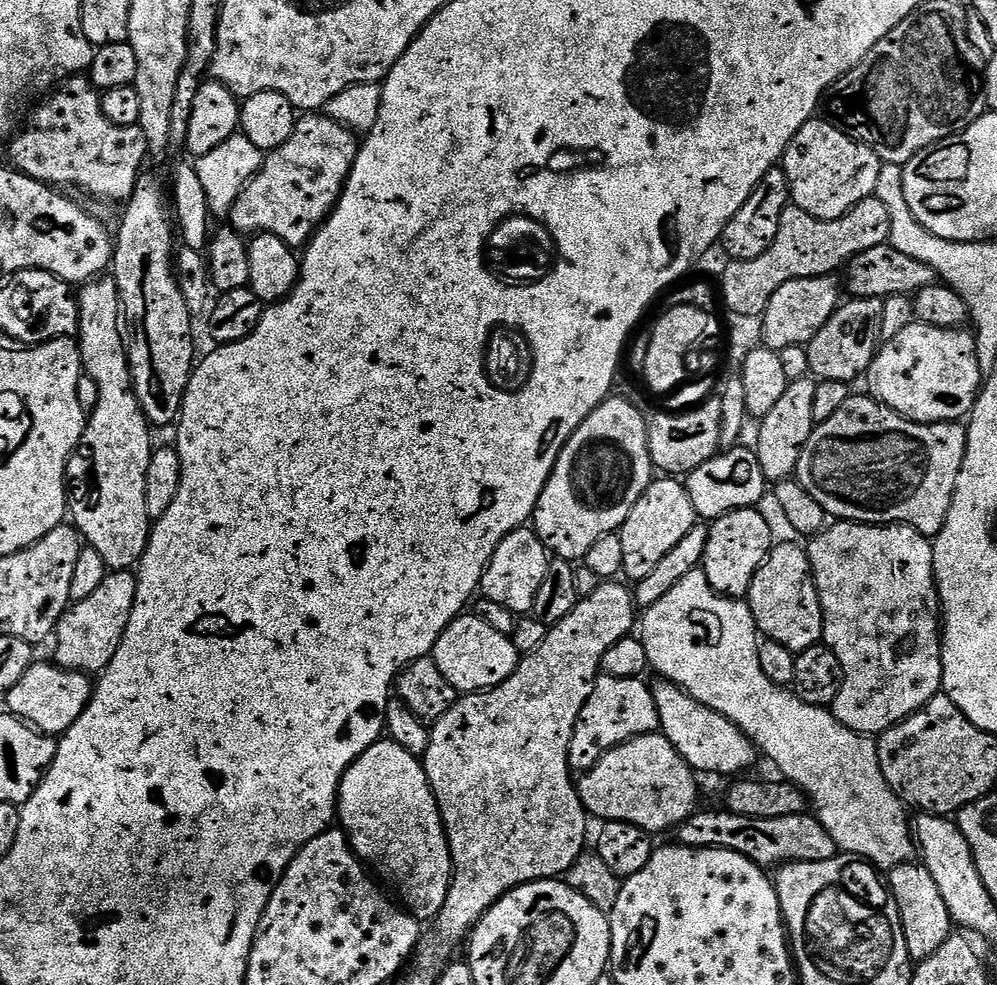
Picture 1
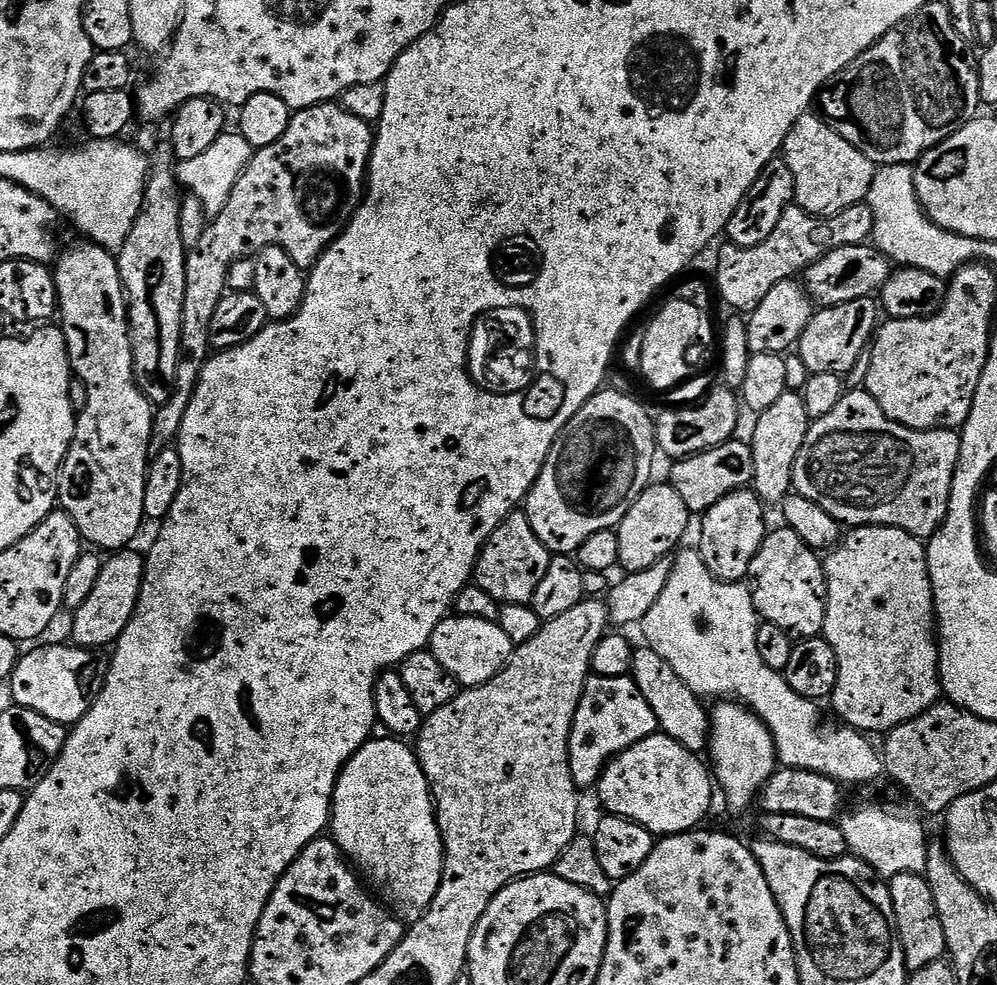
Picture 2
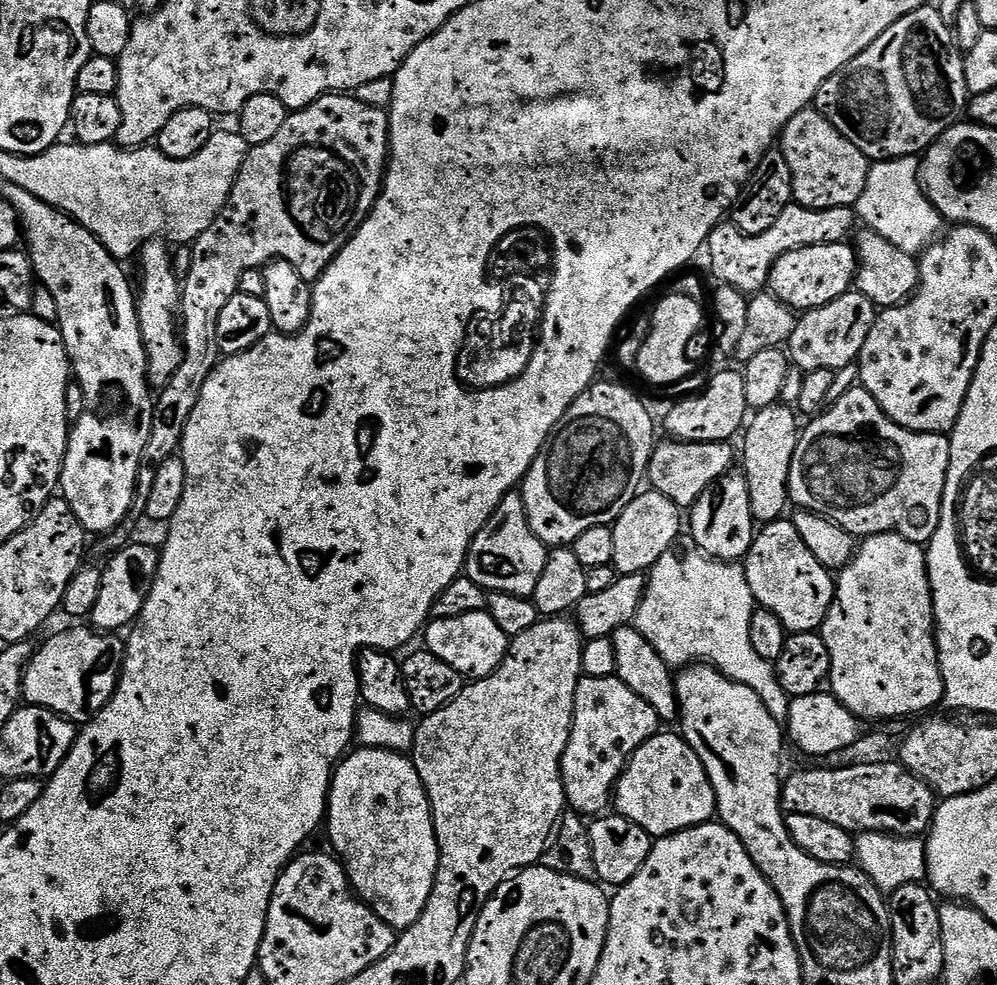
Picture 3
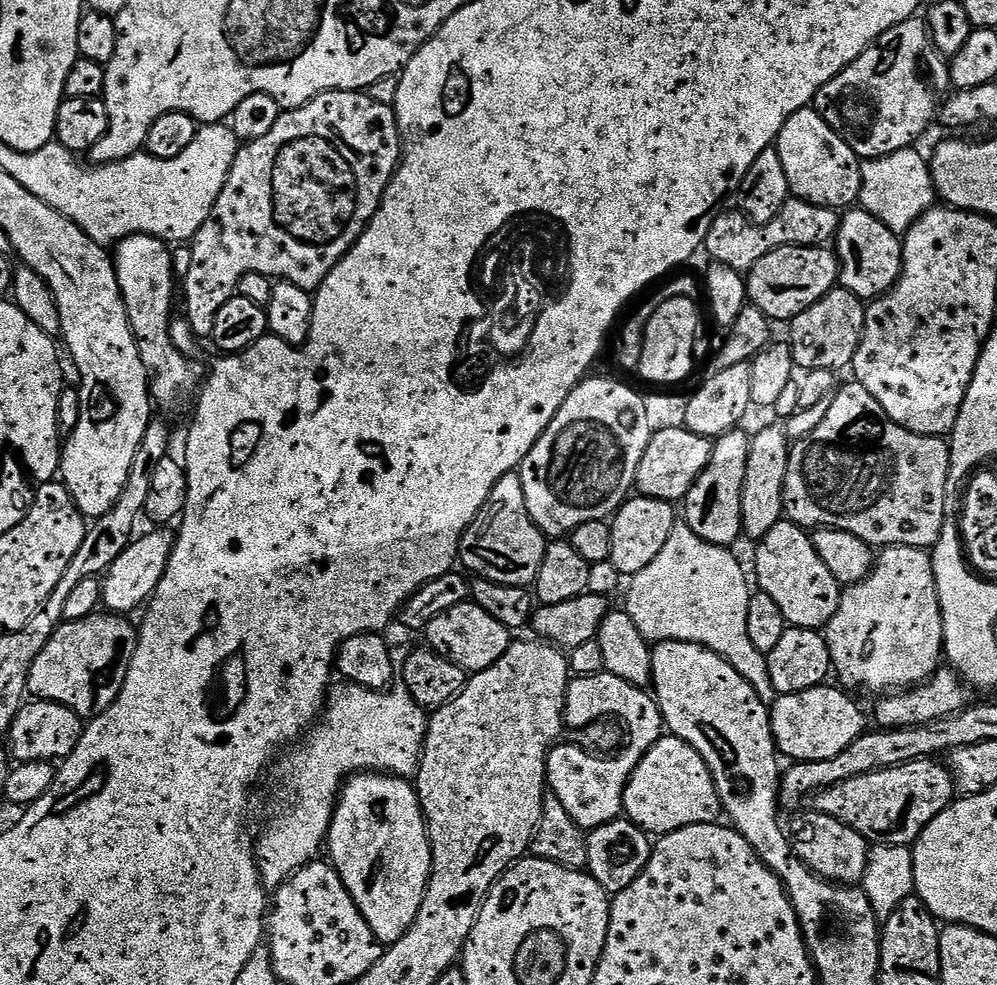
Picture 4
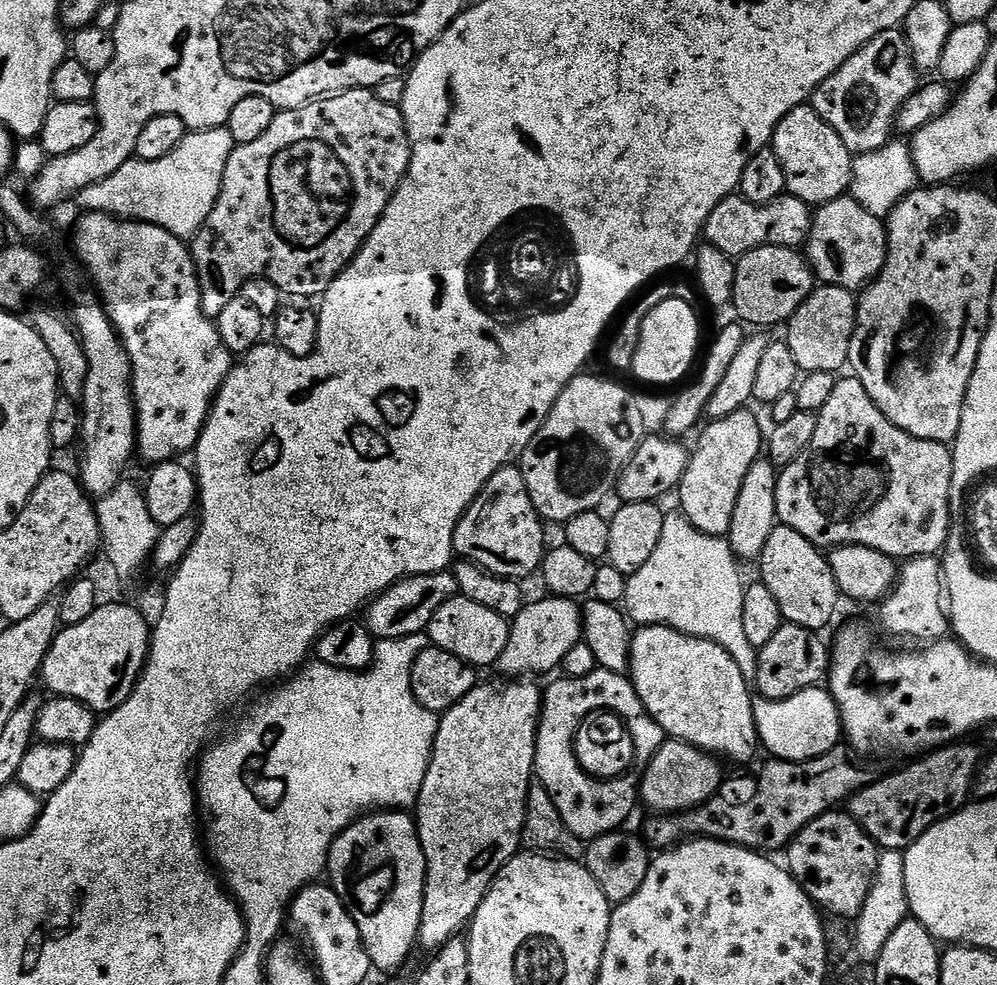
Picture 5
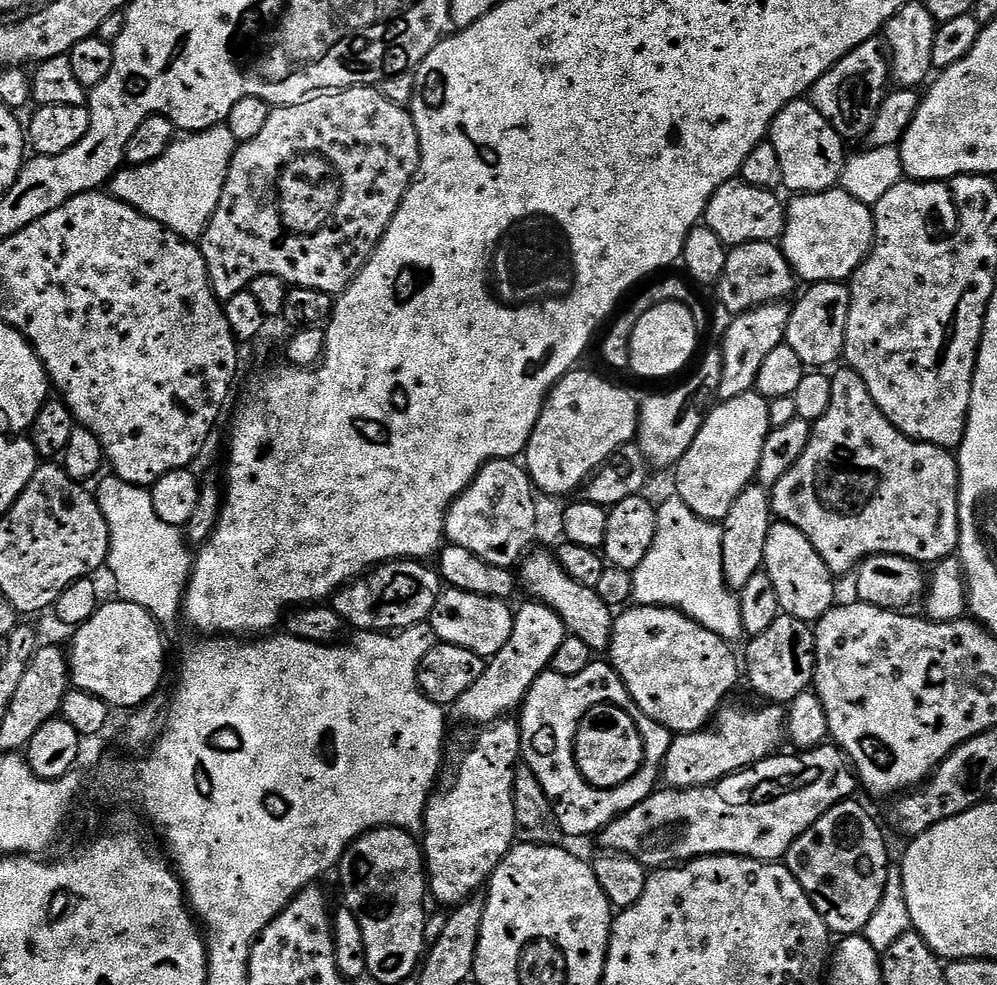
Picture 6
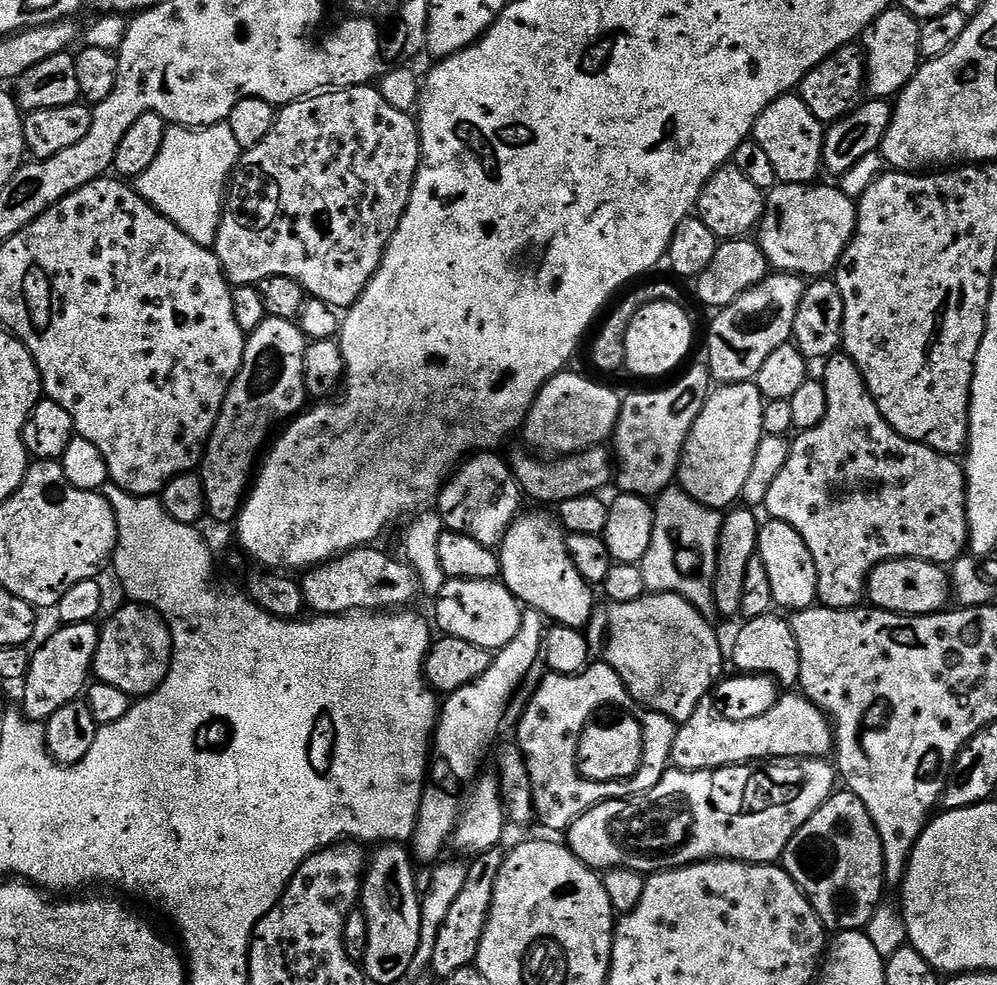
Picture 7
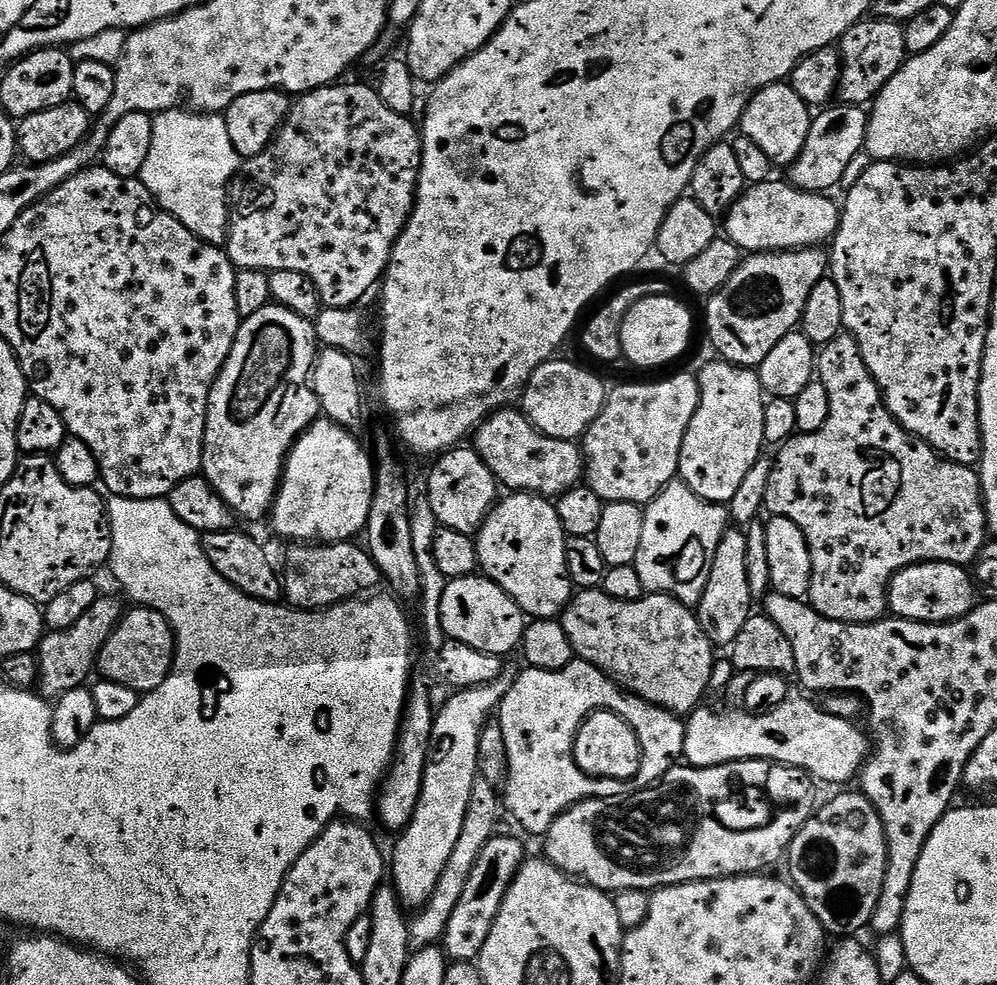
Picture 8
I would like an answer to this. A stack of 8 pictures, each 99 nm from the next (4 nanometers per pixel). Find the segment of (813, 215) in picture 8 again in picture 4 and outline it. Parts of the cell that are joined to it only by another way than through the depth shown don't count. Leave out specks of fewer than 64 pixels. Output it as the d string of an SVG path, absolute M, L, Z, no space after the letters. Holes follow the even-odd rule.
M852 208L843 213L840 229L836 231L834 251L840 259L839 287L850 290L865 302L878 300L886 295L898 282L904 265L901 237L861 208Z

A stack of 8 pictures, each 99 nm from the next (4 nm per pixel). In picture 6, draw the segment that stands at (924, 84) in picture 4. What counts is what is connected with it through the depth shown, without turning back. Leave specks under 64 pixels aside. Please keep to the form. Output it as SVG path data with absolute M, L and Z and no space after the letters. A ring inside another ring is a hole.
M873 38L862 42L846 58L842 58L812 87L810 102L834 126L834 130L845 141L863 141L876 117L876 111L882 106L890 91L890 57L888 46L883 39Z

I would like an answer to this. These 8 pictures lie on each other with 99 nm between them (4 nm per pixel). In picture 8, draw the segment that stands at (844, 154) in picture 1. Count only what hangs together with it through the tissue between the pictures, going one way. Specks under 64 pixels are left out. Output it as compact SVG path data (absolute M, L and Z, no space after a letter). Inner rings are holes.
M781 82L771 84L758 94L746 106L738 125L739 135L750 138L750 142L758 142L758 146L766 153L766 158L774 166L790 166L802 154L802 148L806 146L806 134L810 134L813 113L808 104L798 98L791 83Z

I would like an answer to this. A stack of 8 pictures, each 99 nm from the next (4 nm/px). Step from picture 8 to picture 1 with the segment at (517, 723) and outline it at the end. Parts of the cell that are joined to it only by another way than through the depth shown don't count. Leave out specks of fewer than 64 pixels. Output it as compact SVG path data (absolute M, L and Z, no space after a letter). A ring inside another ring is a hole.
M601 675L597 679L594 690L590 690L590 698L586 698L586 706L582 706L582 714L578 714L578 722L574 726L574 738L570 742L568 764L577 773L583 774L593 768L611 748L625 744L636 736L646 736L660 727L658 706L654 702L651 687L640 678L622 678L621 676Z

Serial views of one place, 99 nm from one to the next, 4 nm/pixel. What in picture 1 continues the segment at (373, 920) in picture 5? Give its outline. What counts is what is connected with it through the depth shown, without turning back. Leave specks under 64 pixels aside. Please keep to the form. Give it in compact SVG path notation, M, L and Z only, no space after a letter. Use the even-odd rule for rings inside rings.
M381 738L370 745L340 779L338 824L361 861L368 866L373 864L396 883L401 896L399 899L406 905L407 911L421 922L435 921L452 885L452 855L448 849L448 836L444 832L444 820L424 773L423 763L390 739Z

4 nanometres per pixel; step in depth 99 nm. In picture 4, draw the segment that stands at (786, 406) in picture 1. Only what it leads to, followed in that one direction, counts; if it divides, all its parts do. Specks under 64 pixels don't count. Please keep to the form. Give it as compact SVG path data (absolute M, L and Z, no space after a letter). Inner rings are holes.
M764 428L757 436L751 437L750 458L746 462L746 482L742 486L742 522L743 535L749 536L752 542L760 541L770 534L784 515L784 487L786 486L786 470L790 439L780 428Z

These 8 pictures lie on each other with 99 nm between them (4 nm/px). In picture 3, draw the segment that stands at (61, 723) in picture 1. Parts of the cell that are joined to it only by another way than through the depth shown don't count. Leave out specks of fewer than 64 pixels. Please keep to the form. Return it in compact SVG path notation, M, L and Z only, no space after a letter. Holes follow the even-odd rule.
M91 626L54 633L41 648L33 651L24 671L23 699L31 707L50 710L77 726L87 724L108 705L114 694L124 664L125 647L119 635Z

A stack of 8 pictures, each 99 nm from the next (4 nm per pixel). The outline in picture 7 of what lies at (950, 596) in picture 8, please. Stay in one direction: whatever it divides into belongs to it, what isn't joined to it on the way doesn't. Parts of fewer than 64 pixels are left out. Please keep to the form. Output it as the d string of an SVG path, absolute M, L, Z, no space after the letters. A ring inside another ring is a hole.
M887 560L868 577L867 603L899 616L928 616L932 612L943 612L949 607L948 596L950 600L949 573L928 560Z

